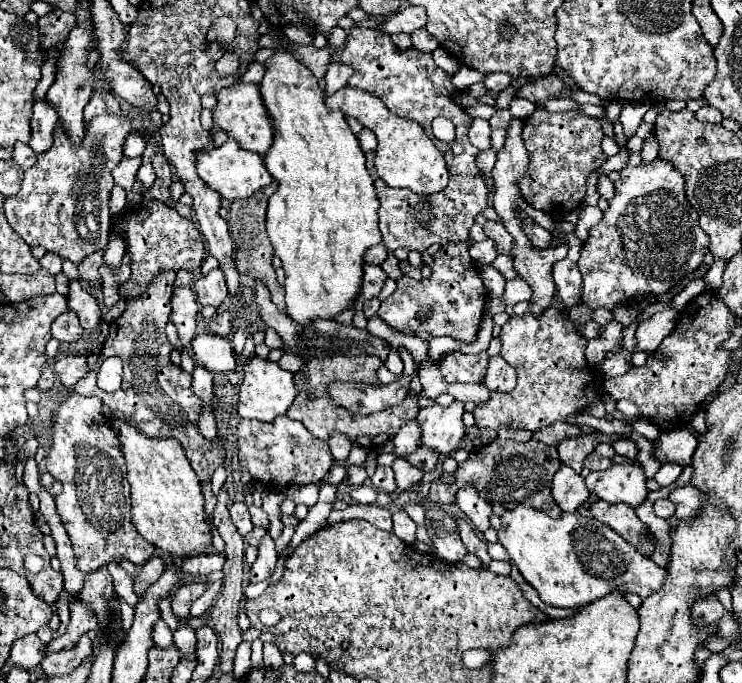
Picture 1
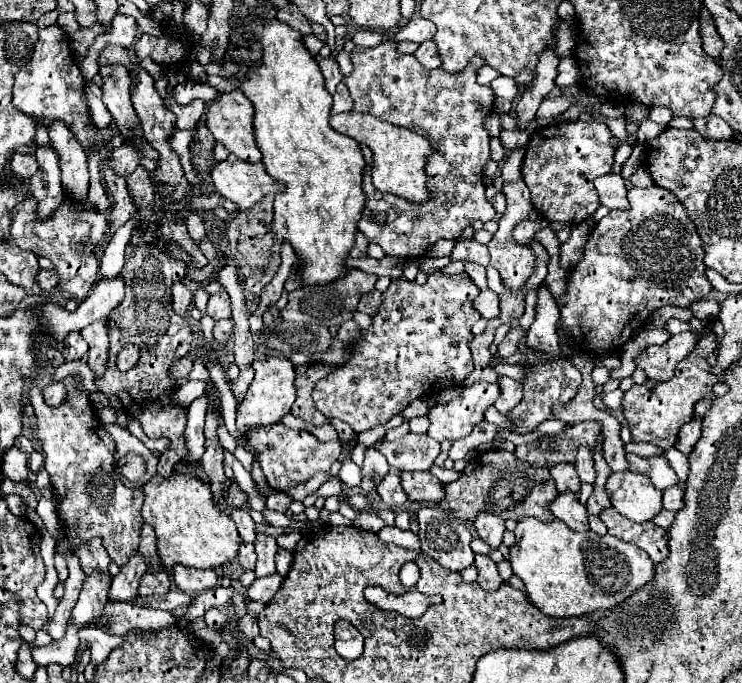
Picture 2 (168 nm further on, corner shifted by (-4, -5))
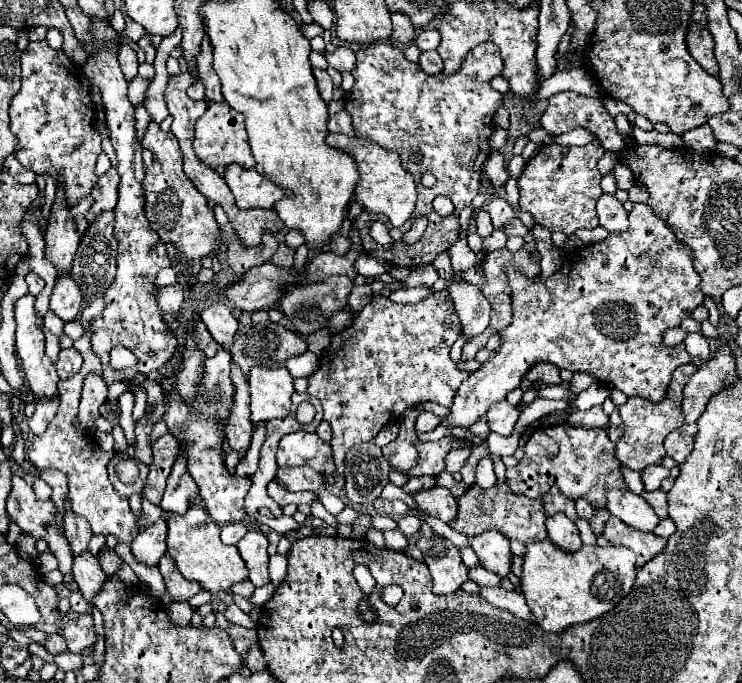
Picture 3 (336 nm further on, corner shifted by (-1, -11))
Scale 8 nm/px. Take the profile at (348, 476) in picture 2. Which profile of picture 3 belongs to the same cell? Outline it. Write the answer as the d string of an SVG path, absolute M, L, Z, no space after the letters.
M443 289L415 305L393 303L381 295L373 297L373 301L355 315L353 323L347 329L331 337L331 345L323 353L319 369L309 377L307 393L321 401L323 419L329 421L333 429L331 449L337 473L343 475L343 457L349 447L361 441L371 441L387 423L393 423L393 417L401 417L405 409L425 401L435 401L445 407L453 403L459 385L463 383L463 379L467 379L467 373L459 371L449 357L449 349L457 341L459 331L461 323L455 313L453 301Z

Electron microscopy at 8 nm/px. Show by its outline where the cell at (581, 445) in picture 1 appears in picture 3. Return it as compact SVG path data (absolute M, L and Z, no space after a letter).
M551 487L551 491L547 495L543 495L543 507L545 507L547 517L553 517L555 513L565 513L571 521L577 521L575 503L571 499L567 499L557 487Z

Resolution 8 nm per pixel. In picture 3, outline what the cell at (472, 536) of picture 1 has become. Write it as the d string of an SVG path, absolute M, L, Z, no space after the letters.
M491 587L491 589L481 589L479 593L487 603L509 611L511 615L523 619L523 621L533 621L533 615L525 603L525 597L517 591L505 591L501 587Z

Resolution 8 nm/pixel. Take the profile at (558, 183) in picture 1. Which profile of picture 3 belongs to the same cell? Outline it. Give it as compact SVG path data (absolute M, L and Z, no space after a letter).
M591 141L583 147L569 147L549 143L539 147L539 153L525 165L521 177L517 179L521 209L531 213L535 223L549 231L561 231L571 235L579 229L597 227L595 203L603 195L601 191L601 173L597 171L597 159L603 155L599 143Z

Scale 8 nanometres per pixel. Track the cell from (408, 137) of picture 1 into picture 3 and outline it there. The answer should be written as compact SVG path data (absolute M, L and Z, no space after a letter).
M329 133L325 137L325 143L329 147L335 147L347 155L351 155L357 163L359 169L359 183L355 187L355 201L369 213L383 213L389 217L389 221L395 227L401 227L411 213L415 211L415 201L417 201L417 191L415 191L415 181L413 177L401 167L399 155L393 151L387 151L379 147L377 143L371 143L369 139L359 139L359 137L349 137L349 135L339 135L339 133Z

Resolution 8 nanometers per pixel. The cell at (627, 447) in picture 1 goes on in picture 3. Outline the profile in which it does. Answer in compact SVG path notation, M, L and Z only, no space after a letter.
M651 465L651 467L645 467L643 469L641 477L643 477L645 489L647 491L653 491L653 489L659 489L659 485L661 485L661 481L665 477L669 477L669 469L663 467L663 465Z

